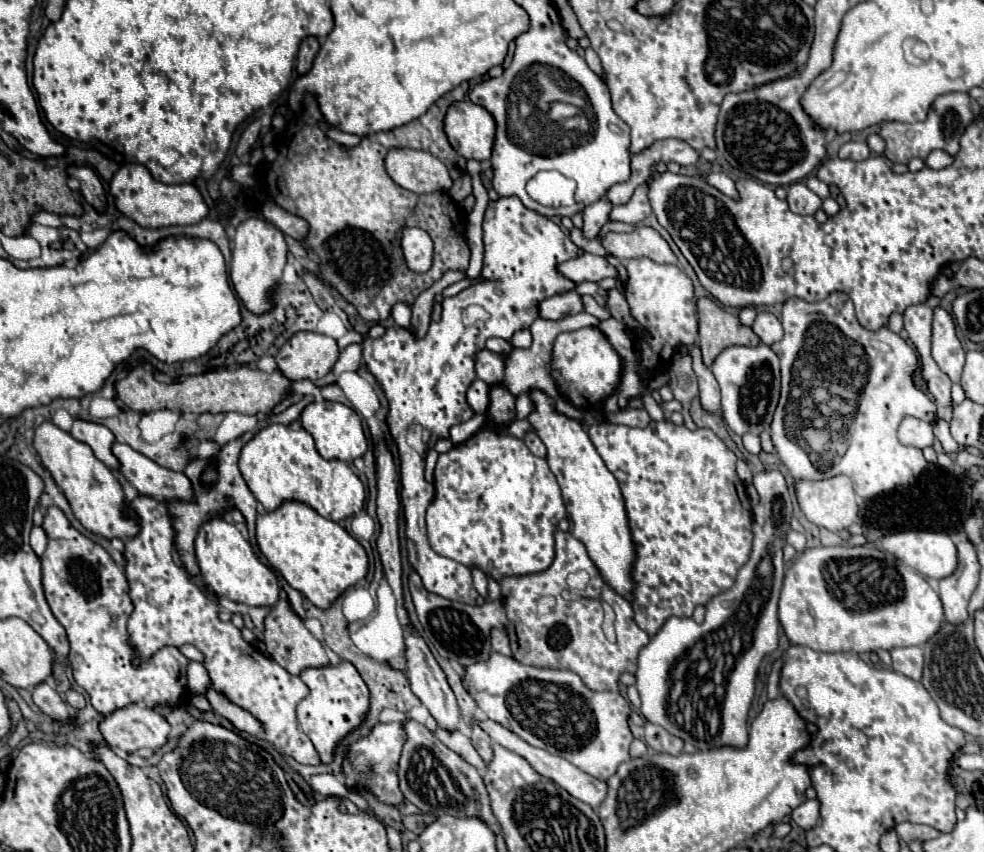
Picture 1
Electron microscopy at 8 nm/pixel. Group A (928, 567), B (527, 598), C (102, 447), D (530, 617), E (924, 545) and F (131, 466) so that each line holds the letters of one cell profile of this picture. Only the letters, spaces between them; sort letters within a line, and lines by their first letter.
A E
B D
C
F

